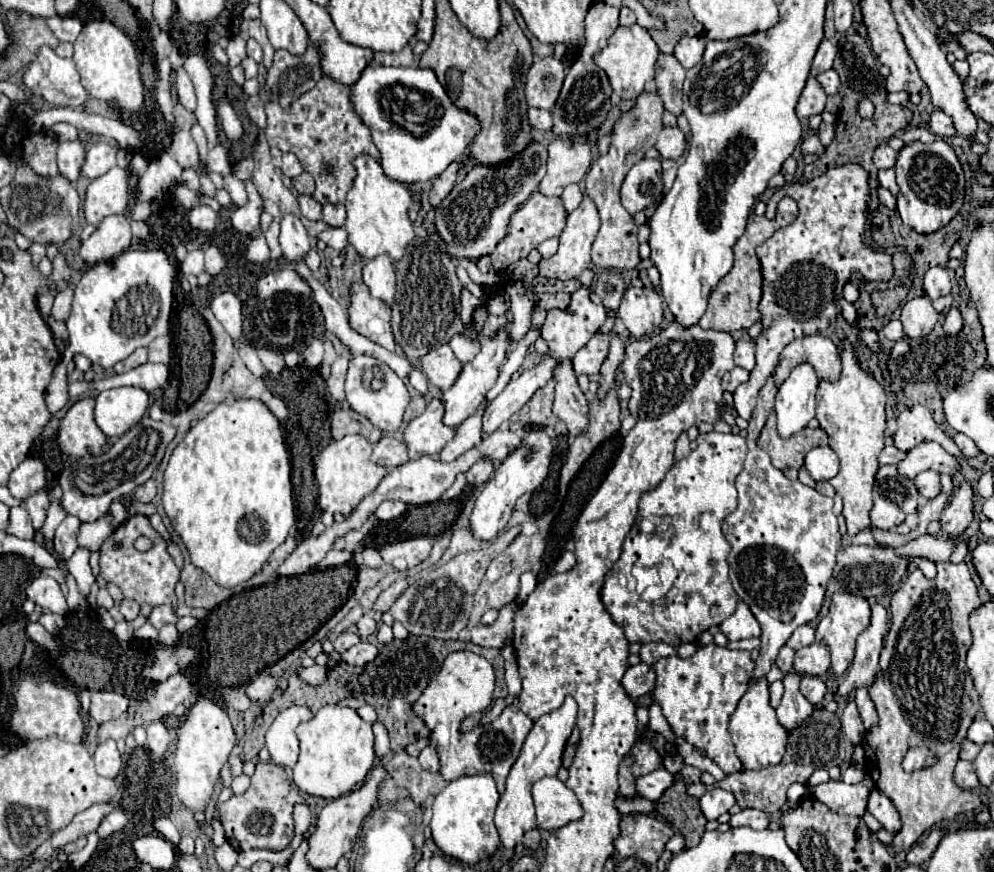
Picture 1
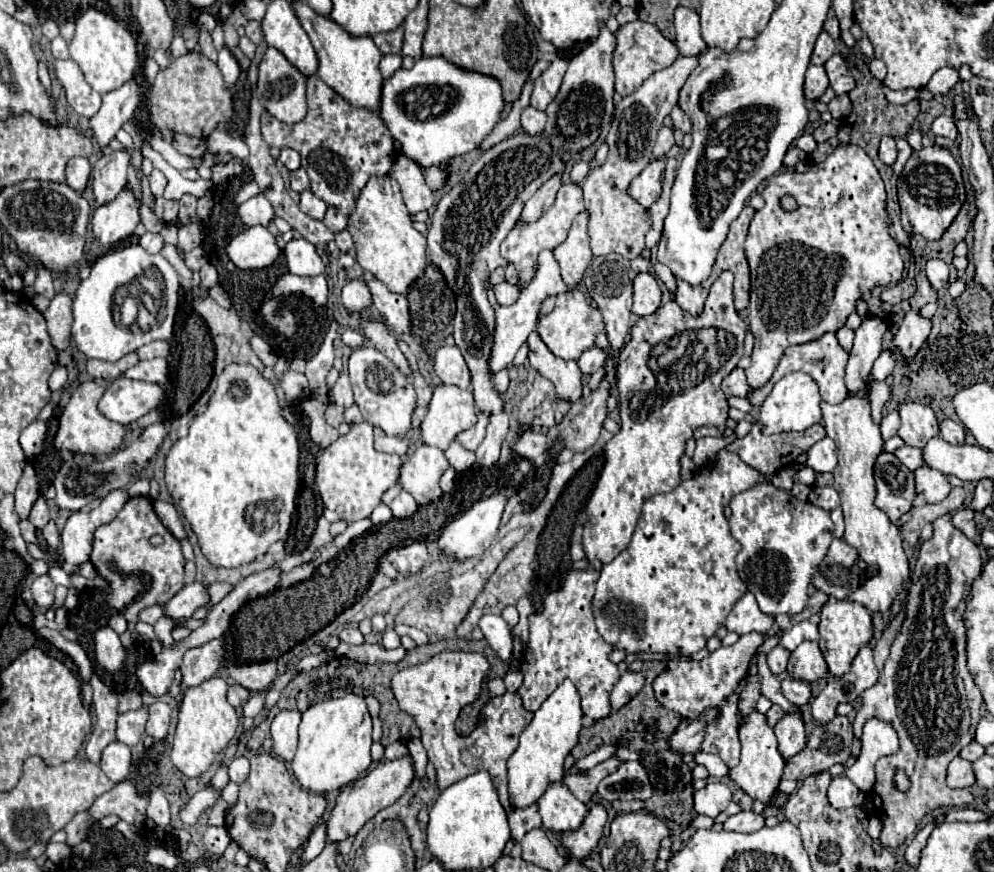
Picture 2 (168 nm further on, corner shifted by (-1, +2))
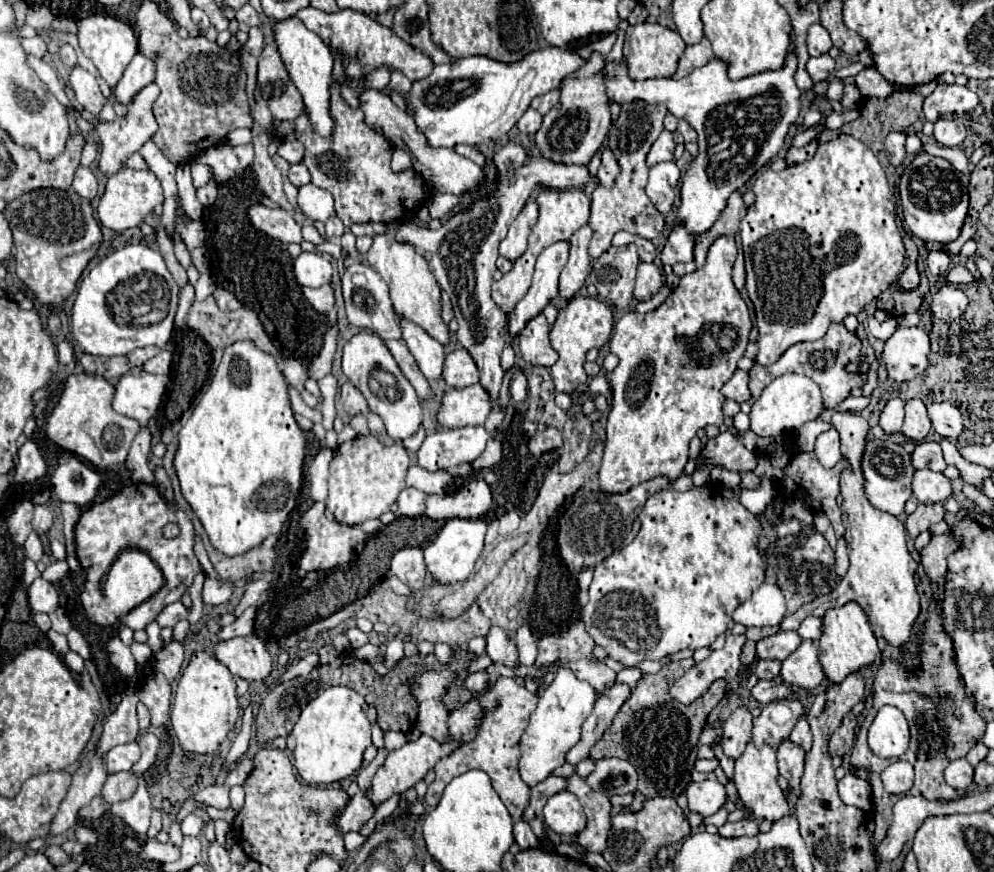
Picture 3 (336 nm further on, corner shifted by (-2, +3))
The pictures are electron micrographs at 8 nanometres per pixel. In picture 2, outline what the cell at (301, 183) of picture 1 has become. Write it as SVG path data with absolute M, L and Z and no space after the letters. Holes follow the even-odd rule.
M304 168L290 172L290 188L294 192L302 192L302 190L310 188L310 178L308 178L308 174L306 174Z

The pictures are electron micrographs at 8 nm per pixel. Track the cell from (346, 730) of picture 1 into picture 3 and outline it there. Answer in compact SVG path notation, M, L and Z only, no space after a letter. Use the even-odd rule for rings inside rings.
M327 687L301 711L293 727L297 747L293 751L295 769L309 785L329 785L353 775L363 761L363 751L371 745L371 723L365 715L365 699L349 687Z

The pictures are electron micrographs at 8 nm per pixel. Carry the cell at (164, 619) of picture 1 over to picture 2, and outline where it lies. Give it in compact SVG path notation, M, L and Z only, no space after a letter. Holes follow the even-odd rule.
M198 582L186 584L172 600L168 600L164 604L164 614L166 614L166 618L172 618L172 620L190 618L194 614L194 610L204 606L206 602L208 602L208 592L202 584L198 584Z

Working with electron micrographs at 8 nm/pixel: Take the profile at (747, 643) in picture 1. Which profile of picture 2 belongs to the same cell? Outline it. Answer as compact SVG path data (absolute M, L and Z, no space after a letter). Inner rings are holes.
M760 654L760 658L758 658L758 674L762 676L762 694L766 698L770 698L774 704L778 704L786 712L796 710L796 706L784 698L784 694L780 690L780 680L770 672L770 668L766 664L766 654Z

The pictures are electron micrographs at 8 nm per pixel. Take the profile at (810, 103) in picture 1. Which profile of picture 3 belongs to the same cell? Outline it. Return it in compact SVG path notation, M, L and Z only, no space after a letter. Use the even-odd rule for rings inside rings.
M823 53L819 57L811 57L807 61L807 71L813 79L813 83L819 83L819 81L825 81L833 75L835 71L835 59L831 59L829 53Z

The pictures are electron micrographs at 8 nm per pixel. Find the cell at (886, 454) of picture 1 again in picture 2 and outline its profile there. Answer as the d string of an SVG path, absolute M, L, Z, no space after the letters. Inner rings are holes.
M902 446L902 448L896 448L892 454L894 454L906 468L910 468L912 472L924 464L924 462L922 462L922 450L920 450L920 448Z

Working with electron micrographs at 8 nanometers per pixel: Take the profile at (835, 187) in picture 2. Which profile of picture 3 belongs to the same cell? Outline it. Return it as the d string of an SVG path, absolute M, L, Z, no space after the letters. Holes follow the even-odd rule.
M839 135L837 139L831 139L827 143L819 143L817 153L813 155L813 159L803 161L803 163L795 163L795 165L787 165L779 173L773 173L771 169L765 169L765 173L761 173L757 177L757 181L753 185L753 193L755 193L755 203L747 209L747 215L741 219L741 239L743 239L745 269L747 269L747 291L749 291L749 299L755 305L757 327L759 327L757 363L771 365L791 345L801 343L801 341L815 341L815 339L823 337L823 333L827 333L827 327L831 323L841 323L847 317L847 315L821 315L823 311L819 311L819 309L843 309L847 305L843 301L853 297L853 315L859 315L879 293L887 291L889 285L895 283L899 273L901 273L901 265L905 261L905 247L903 247L903 241L901 241L901 231L895 223L895 203L893 203L893 193L891 193L887 175L885 175L883 167L879 165L875 153L855 137Z

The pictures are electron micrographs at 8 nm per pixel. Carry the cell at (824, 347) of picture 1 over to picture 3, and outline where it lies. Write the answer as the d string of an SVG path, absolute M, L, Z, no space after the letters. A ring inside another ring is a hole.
M833 323L829 327L829 331L821 339L811 341L811 343L795 343L793 347L789 347L779 357L779 361L775 361L771 365L759 365L759 363L755 363L749 369L749 389L751 389L753 399L757 399L761 395L761 391L773 379L781 377L783 373L799 373L799 375L805 375L805 377L813 379L819 385L825 407L835 407L845 397L849 397L849 391L855 385L857 387L863 387L867 383L867 377L865 375L861 375L861 373L849 373L845 369L847 363L859 361L859 357L861 357L861 341L859 341L859 337L855 333L851 333L851 331L847 331L843 323Z

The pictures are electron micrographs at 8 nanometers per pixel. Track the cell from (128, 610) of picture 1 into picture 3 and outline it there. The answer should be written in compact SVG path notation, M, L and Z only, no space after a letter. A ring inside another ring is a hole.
M177 601L163 609L163 613L157 617L157 623L161 627L173 627L181 619L187 619L187 607L183 605L183 601Z

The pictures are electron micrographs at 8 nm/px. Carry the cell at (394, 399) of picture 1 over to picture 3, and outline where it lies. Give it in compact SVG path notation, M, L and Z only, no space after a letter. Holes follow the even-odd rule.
M359 331L345 343L343 373L363 393L369 409L383 419L389 437L393 437L395 441L403 441L417 433L417 429L421 427L421 421L423 421L419 397L417 397L413 385L399 371L385 341L377 333Z

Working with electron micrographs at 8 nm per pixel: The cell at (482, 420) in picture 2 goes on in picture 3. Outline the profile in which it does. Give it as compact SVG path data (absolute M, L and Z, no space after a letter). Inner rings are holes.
M483 427L441 429L427 435L417 451L417 465L435 473L461 463L473 463L485 449L489 433Z

